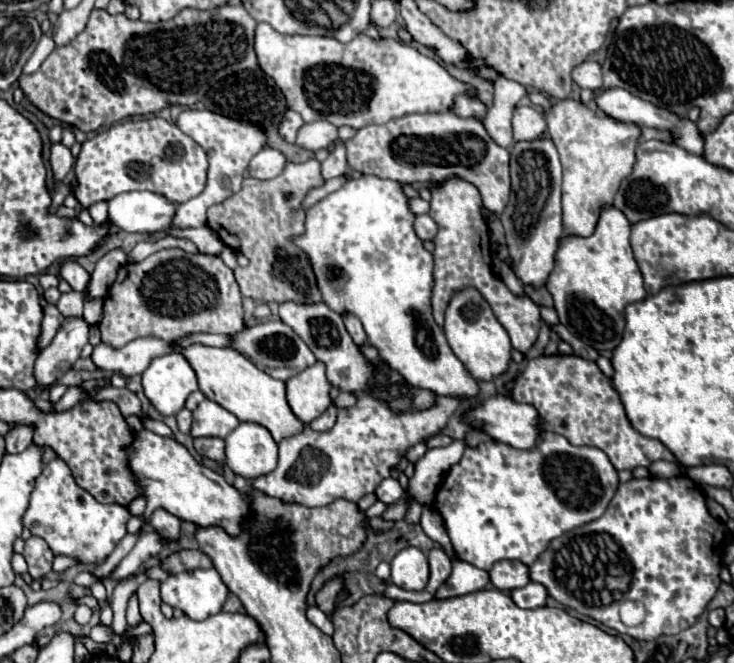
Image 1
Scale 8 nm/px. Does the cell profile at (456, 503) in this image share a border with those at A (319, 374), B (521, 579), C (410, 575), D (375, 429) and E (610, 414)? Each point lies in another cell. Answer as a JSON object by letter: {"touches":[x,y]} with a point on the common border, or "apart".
{"A":"apart","B":{"touches":[508,559]},"C":"apart","D":"apart","E":{"touches":[585,445]}}

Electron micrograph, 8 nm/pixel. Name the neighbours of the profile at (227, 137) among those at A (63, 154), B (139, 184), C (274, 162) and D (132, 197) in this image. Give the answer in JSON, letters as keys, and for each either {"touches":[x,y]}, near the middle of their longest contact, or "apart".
{"A":"apart","B":{"touches":[206,159]},"C":{"touches":[252,158]},"D":{"touches":[170,224]}}

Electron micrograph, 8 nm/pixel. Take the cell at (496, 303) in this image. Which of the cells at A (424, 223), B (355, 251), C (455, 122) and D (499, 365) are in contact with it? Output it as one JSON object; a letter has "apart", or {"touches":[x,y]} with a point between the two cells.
{"A":{"touches":[435,224]},"B":{"touches":[431,293]},"C":{"touches":[469,182]},"D":{"touches":[489,306]}}

